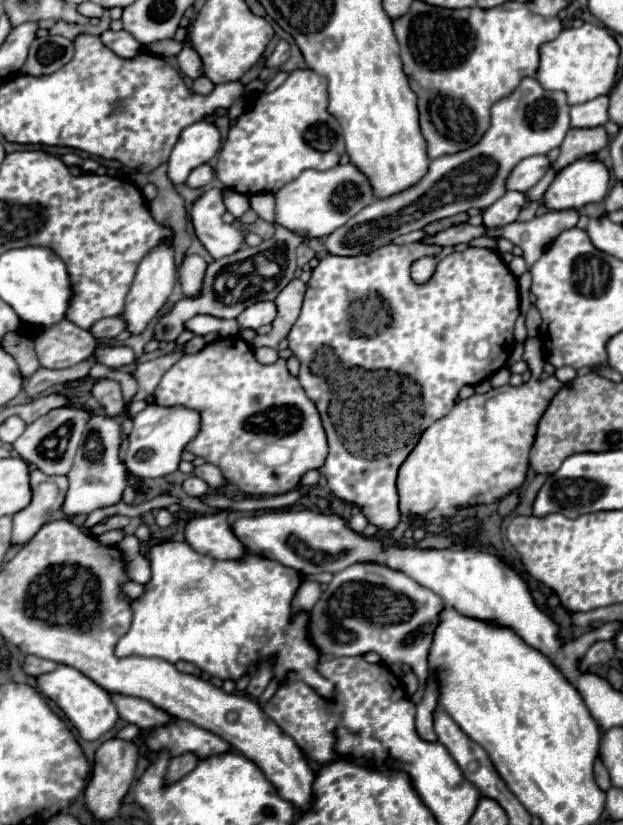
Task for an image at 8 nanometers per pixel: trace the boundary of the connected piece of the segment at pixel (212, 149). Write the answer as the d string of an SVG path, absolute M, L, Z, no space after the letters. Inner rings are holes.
M195 122L187 126L167 162L167 176L173 186L187 180L189 172L205 162L209 162L221 148L221 134L213 122Z

